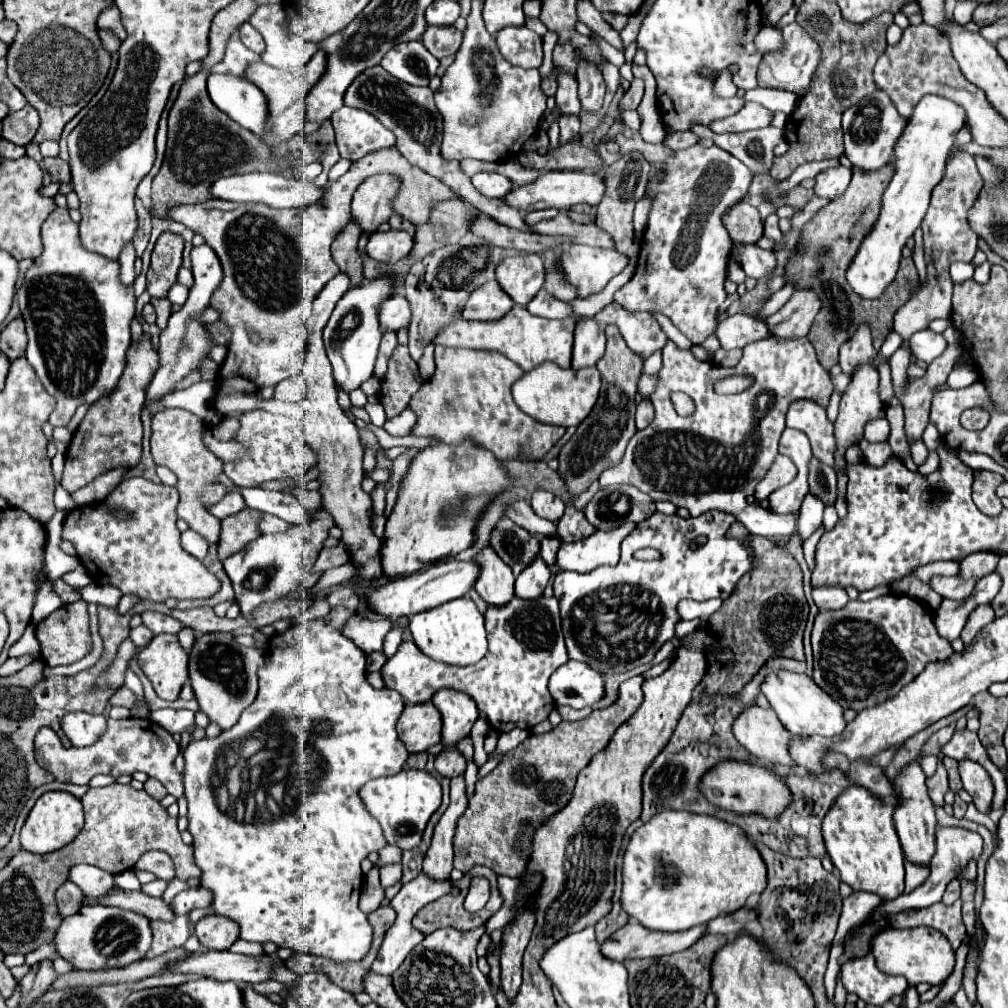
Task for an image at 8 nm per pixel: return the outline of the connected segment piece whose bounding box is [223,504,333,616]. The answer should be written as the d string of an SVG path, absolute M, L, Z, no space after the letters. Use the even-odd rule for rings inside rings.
M321 504L319 512L311 514L311 520L299 526L289 526L285 532L277 532L277 534L261 534L257 540L249 542L241 552L231 554L229 558L225 558L223 566L225 572L229 574L233 588L235 588L235 598L237 604L241 608L241 614L251 614L257 606L261 606L263 602L271 602L277 598L283 598L287 594L291 594L293 590L299 588L301 578L303 578L303 564L313 564L303 555L303 550L321 550L325 538L329 536L329 528L333 526L333 518L331 514L325 510L325 506ZM259 572L265 580L261 590L253 590L249 586L249 574Z

